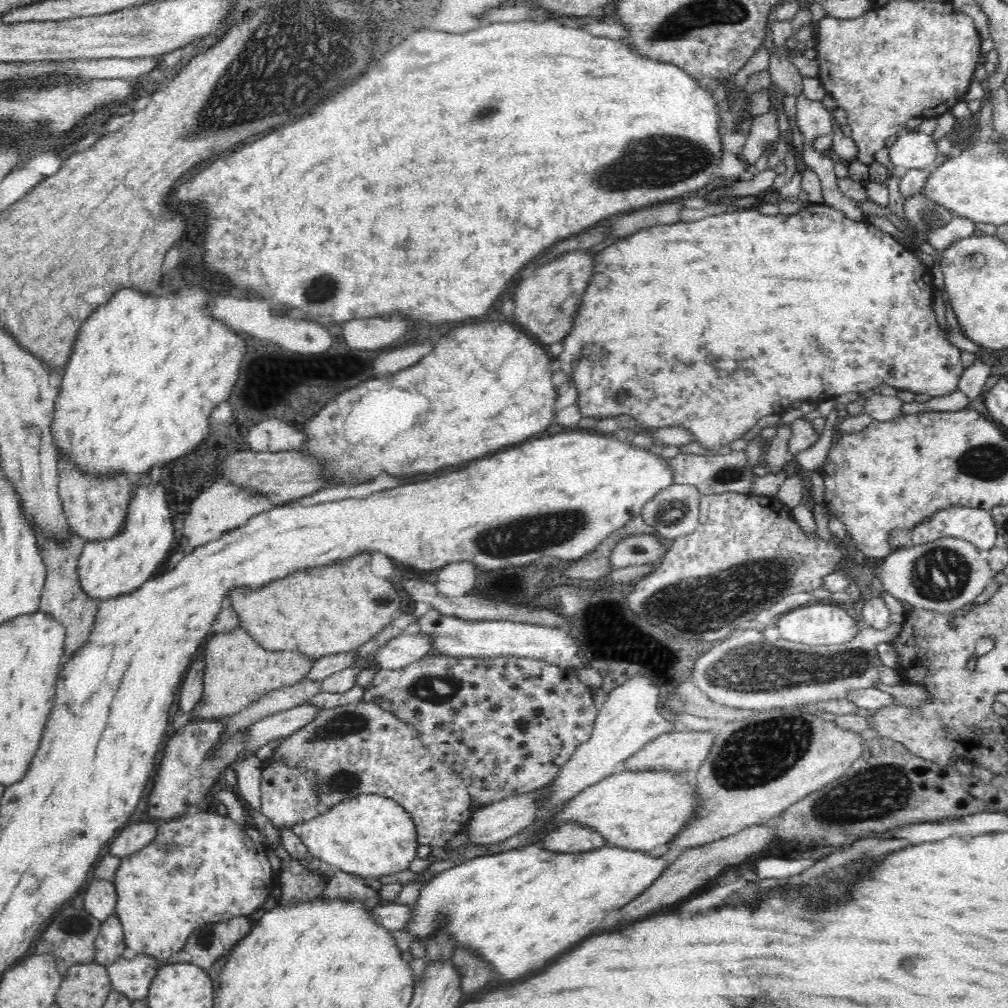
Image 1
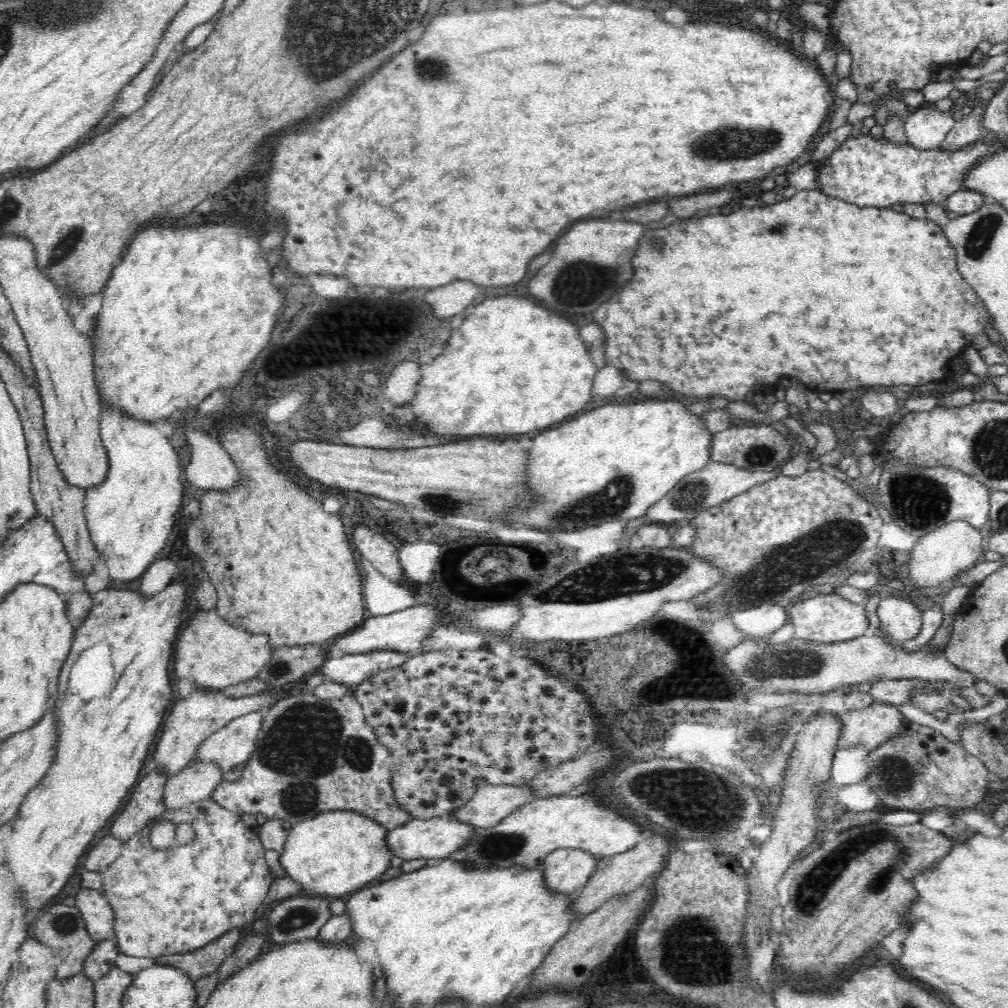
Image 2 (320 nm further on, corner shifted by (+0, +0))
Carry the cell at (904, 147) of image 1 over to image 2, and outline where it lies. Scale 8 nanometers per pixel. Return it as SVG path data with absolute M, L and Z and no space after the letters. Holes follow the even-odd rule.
M925 102L904 123L907 142L920 151L939 148L955 122L950 112L940 112L934 104Z

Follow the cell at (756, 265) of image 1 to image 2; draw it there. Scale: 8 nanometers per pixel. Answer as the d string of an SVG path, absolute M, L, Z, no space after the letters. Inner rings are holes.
M797 189L790 198L764 208L742 208L728 216L706 216L694 222L677 220L664 228L647 229L644 236L639 238L638 248L631 256L631 270L634 272L634 276L631 276L634 280L624 284L620 294L616 294L610 302L604 302L592 314L592 320L602 326L608 338L606 362L616 368L624 368L631 381L638 380L640 383L640 380L658 380L684 396L726 396L730 400L742 400L750 388L764 392L776 391L782 374L817 392L853 391L858 386L874 384L885 387L912 384L915 387L928 382L944 383L952 377L949 368L951 362L962 357L975 336L992 329L990 314L984 309L982 299L975 294L974 288L962 280L962 274L956 266L954 249L938 224L928 218L912 219L903 212L896 213L890 207L861 207L850 201L830 197L818 189ZM656 238L662 240L660 247L652 243Z

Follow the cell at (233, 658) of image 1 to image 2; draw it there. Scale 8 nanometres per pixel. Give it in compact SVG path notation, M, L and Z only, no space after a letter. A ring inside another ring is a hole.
M196 610L194 616L190 616L189 623L186 623L178 636L176 644L177 651L174 652L174 672L178 678L192 678L198 687L218 689L240 685L256 678L258 671L264 670L272 660L273 646L270 645L269 636L266 633L261 635L250 634L244 629L236 628L227 620L224 620L217 611Z

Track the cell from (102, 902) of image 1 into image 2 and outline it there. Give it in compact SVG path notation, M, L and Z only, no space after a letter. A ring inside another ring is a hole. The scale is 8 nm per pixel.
M81 888L75 907L80 911L86 930L96 943L113 936L114 912L101 890Z

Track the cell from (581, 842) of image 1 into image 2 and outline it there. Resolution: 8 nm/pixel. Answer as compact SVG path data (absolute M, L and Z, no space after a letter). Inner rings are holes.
M558 848L543 860L549 888L560 893L578 894L597 868L599 858L580 848Z

